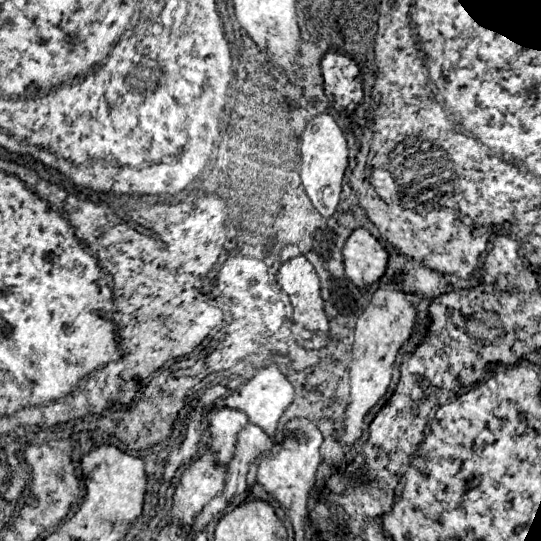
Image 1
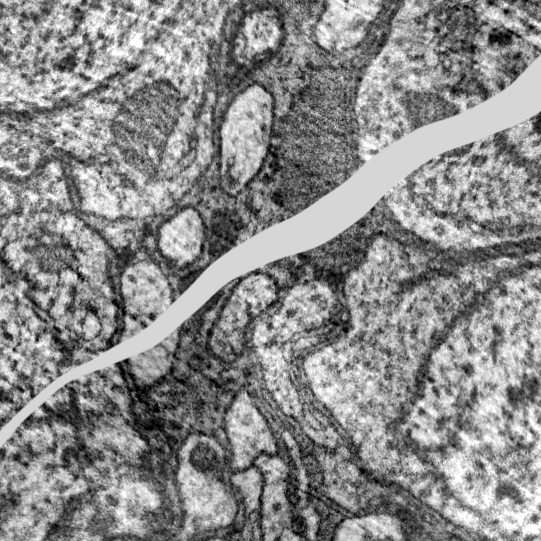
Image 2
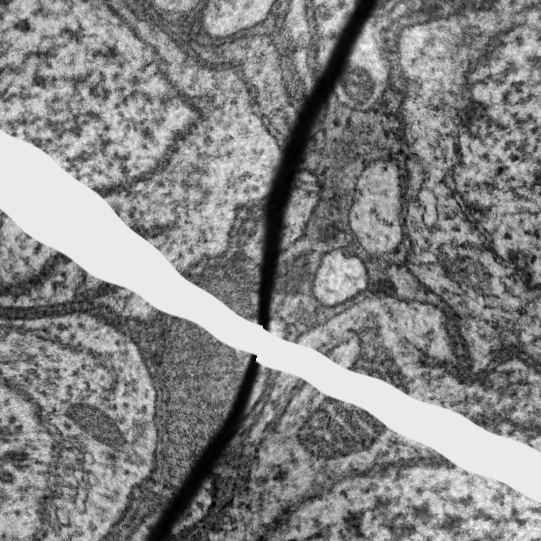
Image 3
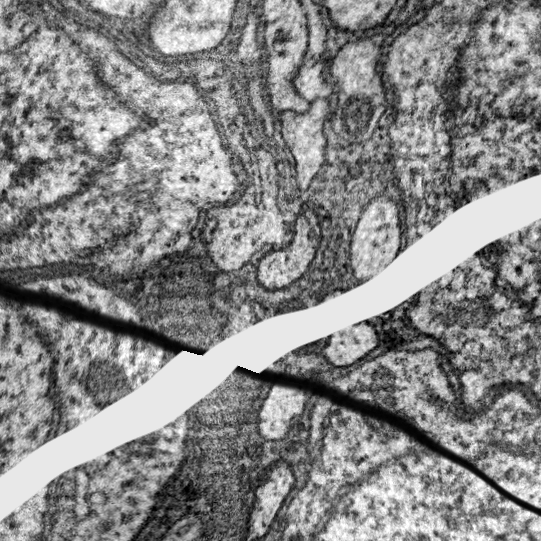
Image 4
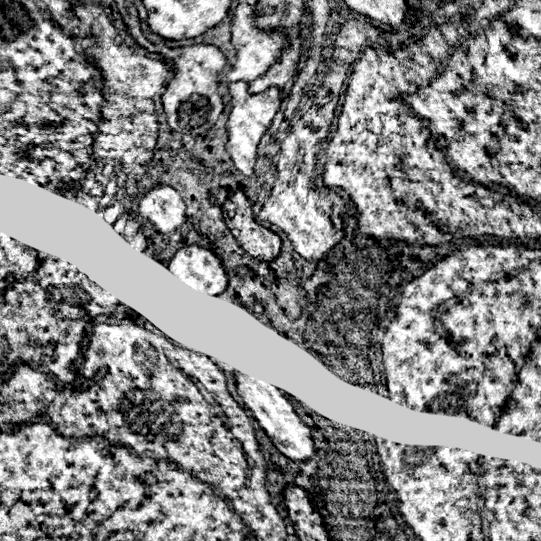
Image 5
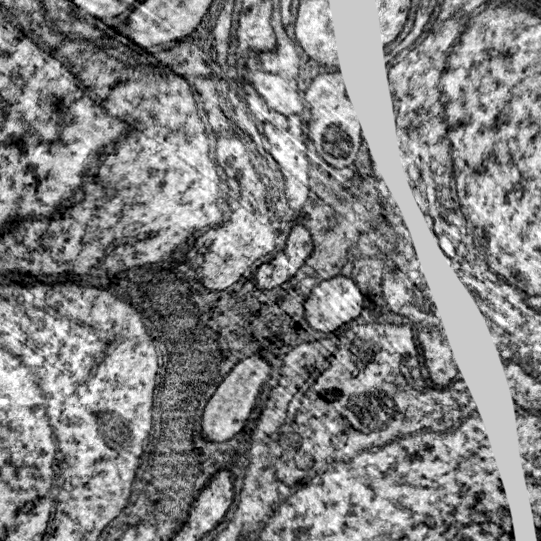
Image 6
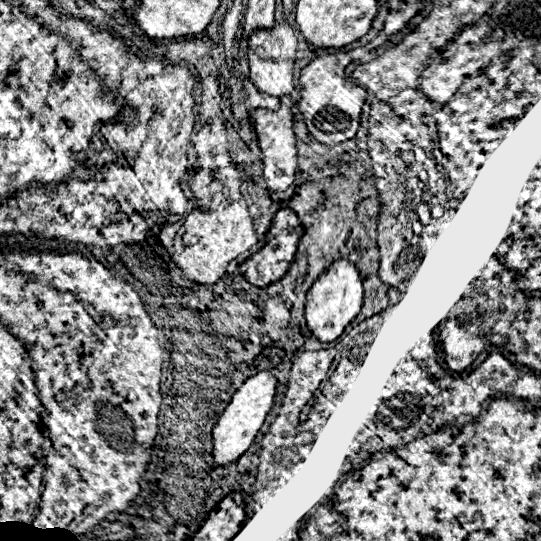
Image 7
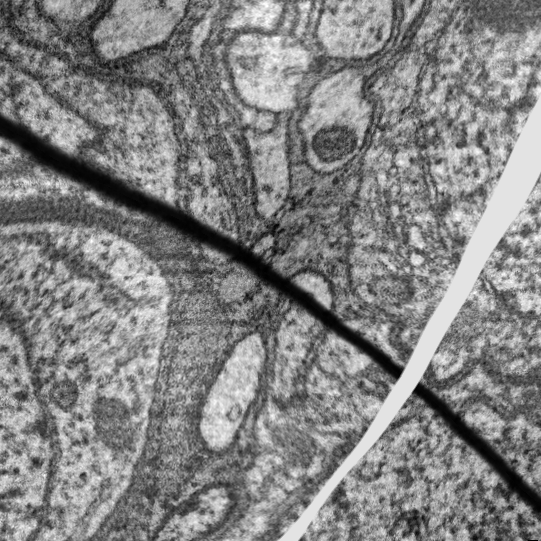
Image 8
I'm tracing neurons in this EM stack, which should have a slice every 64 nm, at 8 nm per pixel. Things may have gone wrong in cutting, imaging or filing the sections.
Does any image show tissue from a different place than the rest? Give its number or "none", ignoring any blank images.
none

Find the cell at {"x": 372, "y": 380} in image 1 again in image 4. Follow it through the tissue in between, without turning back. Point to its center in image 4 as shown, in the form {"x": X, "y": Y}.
{"x": 374, "y": 246}

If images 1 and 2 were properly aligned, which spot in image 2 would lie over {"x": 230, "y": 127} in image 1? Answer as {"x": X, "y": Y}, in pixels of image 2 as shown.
{"x": 347, "y": 136}

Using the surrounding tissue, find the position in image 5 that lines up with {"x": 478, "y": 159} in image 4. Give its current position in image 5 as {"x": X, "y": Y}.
{"x": 60, "y": 150}

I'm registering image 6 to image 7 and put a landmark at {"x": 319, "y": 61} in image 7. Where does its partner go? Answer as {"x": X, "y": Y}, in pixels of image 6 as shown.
{"x": 322, "y": 81}

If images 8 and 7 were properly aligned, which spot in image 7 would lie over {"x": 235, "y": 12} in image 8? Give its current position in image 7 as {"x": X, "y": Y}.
{"x": 248, "y": 3}

